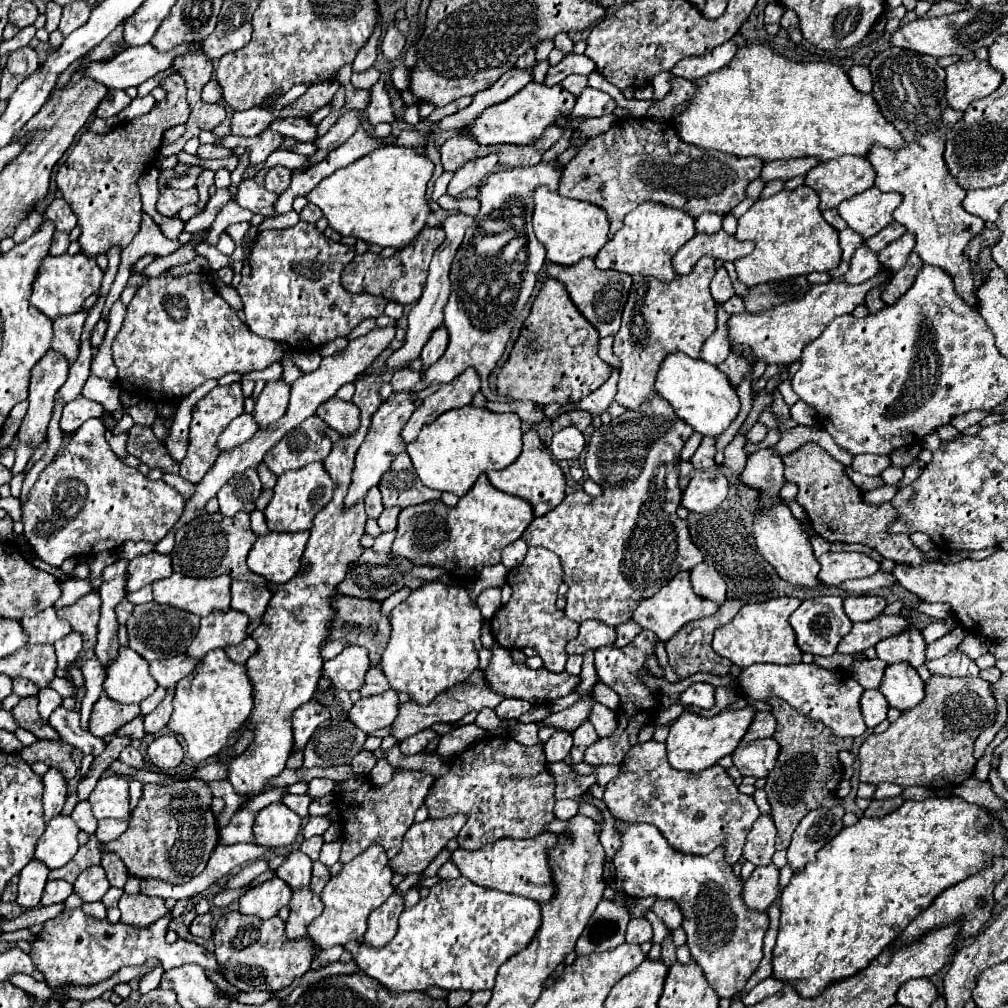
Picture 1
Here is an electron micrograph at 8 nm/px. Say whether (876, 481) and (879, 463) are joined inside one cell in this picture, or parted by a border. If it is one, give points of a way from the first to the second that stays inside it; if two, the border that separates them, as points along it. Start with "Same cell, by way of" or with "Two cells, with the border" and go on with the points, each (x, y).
Two cells, with the border (850, 465), (856, 472), (859, 472), (860, 474), (865, 474), (866, 476), (881, 476)

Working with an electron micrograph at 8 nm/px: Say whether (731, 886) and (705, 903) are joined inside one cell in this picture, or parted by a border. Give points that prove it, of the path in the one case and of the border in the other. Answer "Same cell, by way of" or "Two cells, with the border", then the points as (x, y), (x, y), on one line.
Same cell, by way of (718, 892)

